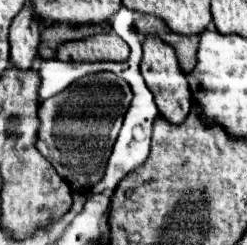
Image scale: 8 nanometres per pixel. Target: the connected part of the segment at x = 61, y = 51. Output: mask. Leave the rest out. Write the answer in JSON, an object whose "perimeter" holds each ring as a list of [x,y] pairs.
{"perimeter":[[[100,33],[88,39],[62,43],[58,47],[58,59],[74,61],[122,61],[130,55],[130,47],[116,33]]]}

